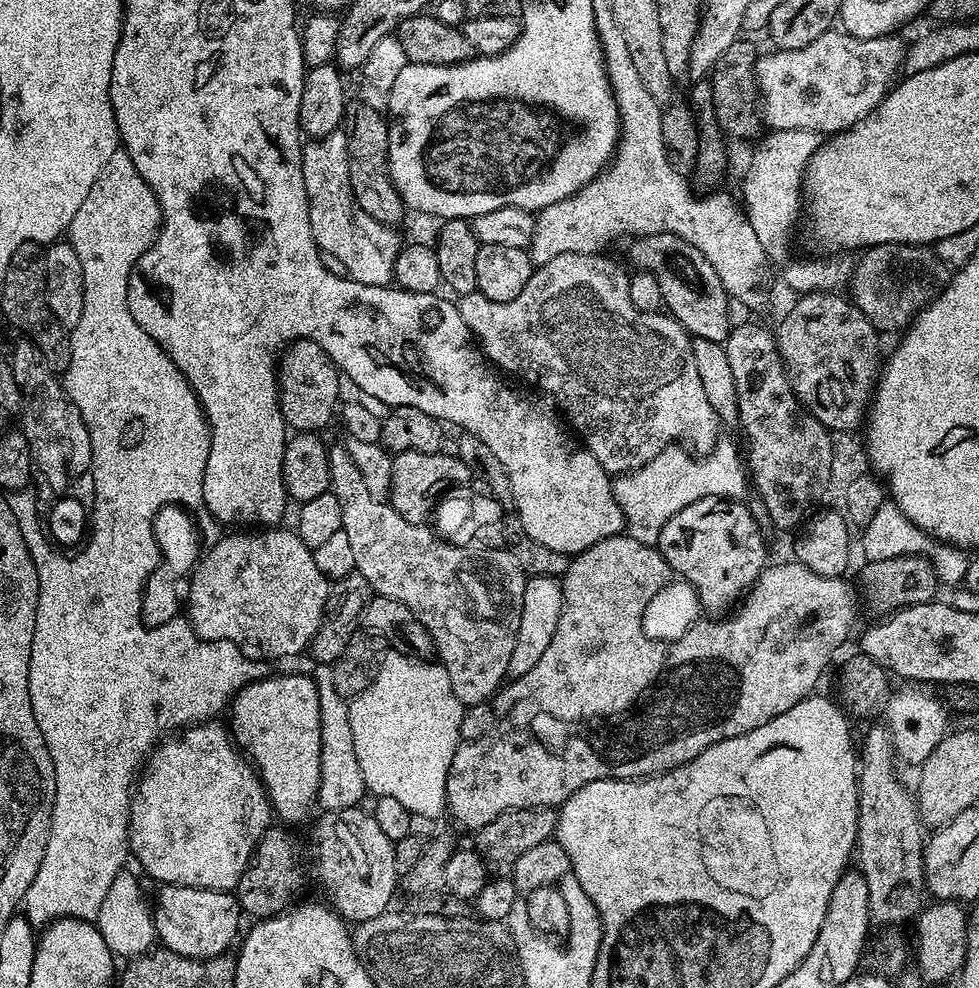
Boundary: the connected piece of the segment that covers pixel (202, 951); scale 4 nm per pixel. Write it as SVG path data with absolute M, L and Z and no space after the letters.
M166 884L159 890L161 892L157 894L156 904L154 900L152 908L152 921L163 947L169 948L174 954L182 954L195 960L209 960L229 951L228 946L232 939L234 942L241 931L242 919L240 903L232 892L215 892L177 884Z

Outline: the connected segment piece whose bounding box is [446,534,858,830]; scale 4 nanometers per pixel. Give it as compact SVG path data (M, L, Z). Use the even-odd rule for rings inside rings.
M627 534L619 536L611 536L610 538L602 538L602 542L594 542L594 546L590 546L585 552L578 552L575 556L567 561L566 567L562 573L560 580L560 589L562 590L562 614L558 614L558 630L554 630L554 638L550 638L550 647L542 653L542 659L534 665L530 670L526 670L526 674L509 679L497 692L488 700L484 700L480 704L471 705L465 711L462 718L462 726L460 727L460 741L454 750L454 762L450 762L450 774L446 782L446 805L447 815L453 816L458 823L464 828L472 828L471 830L479 830L482 826L486 826L490 822L494 822L494 818L498 818L498 814L509 812L510 810L518 810L519 808L550 808L555 809L570 798L570 794L574 794L578 790L582 790L582 786L586 786L590 782L598 782L599 780L639 780L649 776L659 776L661 772L669 772L671 768L678 767L679 764L690 762L694 758L698 758L698 754L702 754L702 750L706 750L710 746L714 746L718 742L722 742L726 738L738 738L738 734L750 734L750 730L758 730L758 726L766 726L766 722L770 722L774 718L778 718L778 714L786 714L786 710L790 710L790 706L794 706L798 702L802 702L805 696L813 695L816 683L820 680L820 675L828 668L828 663L832 660L832 655L843 646L848 640L848 635L852 632L852 626L856 622L856 596L858 600L858 588L855 583L852 584L848 578L844 576L823 576L822 574L814 574L814 570L810 570L799 562L791 562L792 564L772 564L769 563L757 578L755 584L747 589L746 595L743 597L742 603L731 614L723 618L704 618L697 622L682 638L672 643L664 643L662 641L652 641L643 633L643 612L650 600L654 598L664 587L670 582L670 569L667 562L662 558L659 547L643 544L638 542L634 537Z

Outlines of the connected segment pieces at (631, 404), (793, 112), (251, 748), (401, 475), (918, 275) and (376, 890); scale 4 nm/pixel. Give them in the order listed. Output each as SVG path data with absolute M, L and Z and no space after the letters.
M571 252L570 254L558 254L558 258L550 258L550 262L539 265L533 271L530 282L526 282L526 290L522 290L522 294L518 294L518 298L514 298L510 302L490 302L478 291L461 296L458 300L462 322L466 322L466 326L478 341L485 357L501 373L513 372L514 375L521 376L526 383L537 384L541 388L541 390L539 389L541 393L549 392L553 396L551 399L554 401L555 407L562 413L563 419L567 421L570 428L570 423L572 423L573 429L571 428L571 431L579 437L583 447L587 448L590 454L594 454L594 458L598 458L598 462L602 462L602 466L609 474L636 472L673 442L683 442L693 453L707 454L711 452L716 441L722 436L720 420L716 417L711 402L708 401L708 392L704 389L703 378L700 377L700 364L696 361L695 354L692 353L693 337L689 336L683 326L677 320L673 320L671 315L660 312L639 312L634 306L634 302L630 302L629 279L629 273L627 271L624 273L612 261L607 260L604 254Z
M829 30L821 34L818 38L814 38L814 42L810 42L810 46L802 46L798 50L781 48L779 50L772 50L769 56L761 55L756 62L756 90L758 93L758 111L763 123L774 132L778 130L810 130L811 132L821 134L844 132L854 122L866 118L866 114L870 114L877 108L884 101L884 96L888 92L888 89L893 87L894 81L897 79L896 71L898 73L901 71L906 51L905 41L900 41L900 38L899 35L893 34L891 36L879 36L878 38L867 40L866 38L854 38L849 32L843 30Z
M269 674L263 680L253 680L241 688L232 697L231 708L231 735L260 773L273 813L281 816L285 825L306 819L312 804L314 808L320 785L322 730L315 679L311 675Z
M398 452L392 457L388 500L406 522L423 524L433 515L443 497L453 490L463 489L464 483L472 479L472 472L459 456L446 457L441 452Z
M875 244L873 248L863 249L859 256L860 261L852 268L850 299L881 334L907 329L916 313L925 308L950 279L949 265L938 259L928 246Z
M363 807L343 808L340 812L325 811L316 820L316 876L324 887L327 903L353 925L378 918L389 911L392 895L398 888L394 862L394 842L382 834L376 819Z

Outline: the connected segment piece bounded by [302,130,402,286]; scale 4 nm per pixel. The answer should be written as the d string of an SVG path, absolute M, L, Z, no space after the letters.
M337 130L309 139L302 151L302 178L306 182L310 230L321 252L334 254L346 266L348 276L353 280L370 286L391 285L402 240L393 225L370 218L366 210L357 206L350 186L347 131Z

